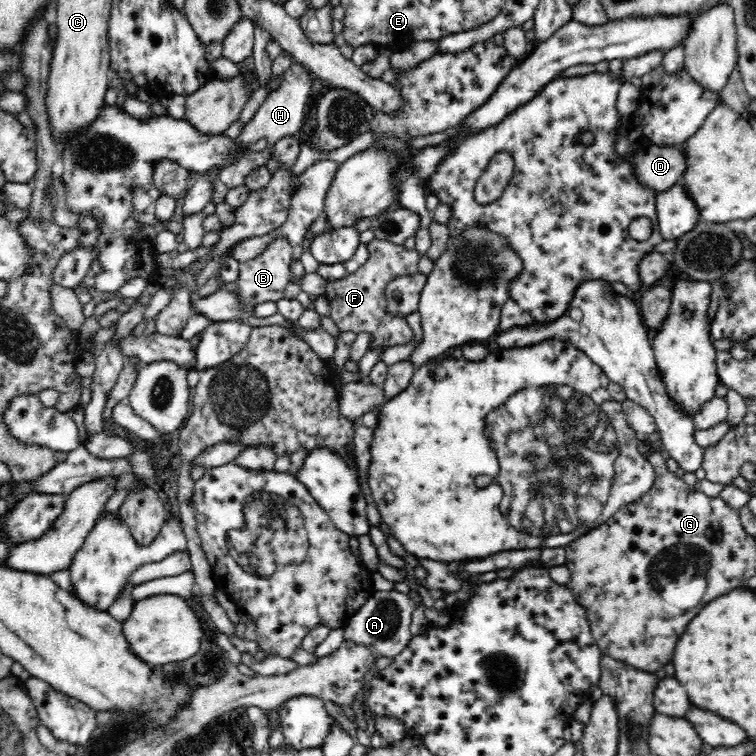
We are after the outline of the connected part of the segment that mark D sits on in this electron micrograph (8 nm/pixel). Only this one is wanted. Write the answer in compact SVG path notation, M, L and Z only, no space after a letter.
M645 143L632 158L634 171L638 173L642 185L648 185L656 192L672 188L683 180L688 164L688 155L684 144L662 146Z

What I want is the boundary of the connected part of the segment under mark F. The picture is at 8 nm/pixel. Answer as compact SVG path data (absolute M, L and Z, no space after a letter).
M373 239L368 243L370 258L356 272L328 280L325 288L325 297L331 307L330 313L340 331L370 332L374 336L372 348L377 346L390 347L396 344L406 344L414 338L412 328L405 316L389 315L387 310L386 288L392 280L400 276L416 274L420 268L420 257L415 250L406 250L402 245L390 242L388 239Z

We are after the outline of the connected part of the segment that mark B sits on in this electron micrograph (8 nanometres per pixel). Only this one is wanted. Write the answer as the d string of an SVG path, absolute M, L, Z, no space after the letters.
M276 236L264 248L263 252L240 263L240 272L233 279L235 284L233 293L241 300L241 303L256 308L263 303L278 303L284 298L284 290L292 282L289 271L292 261L292 247L293 245L286 237Z

